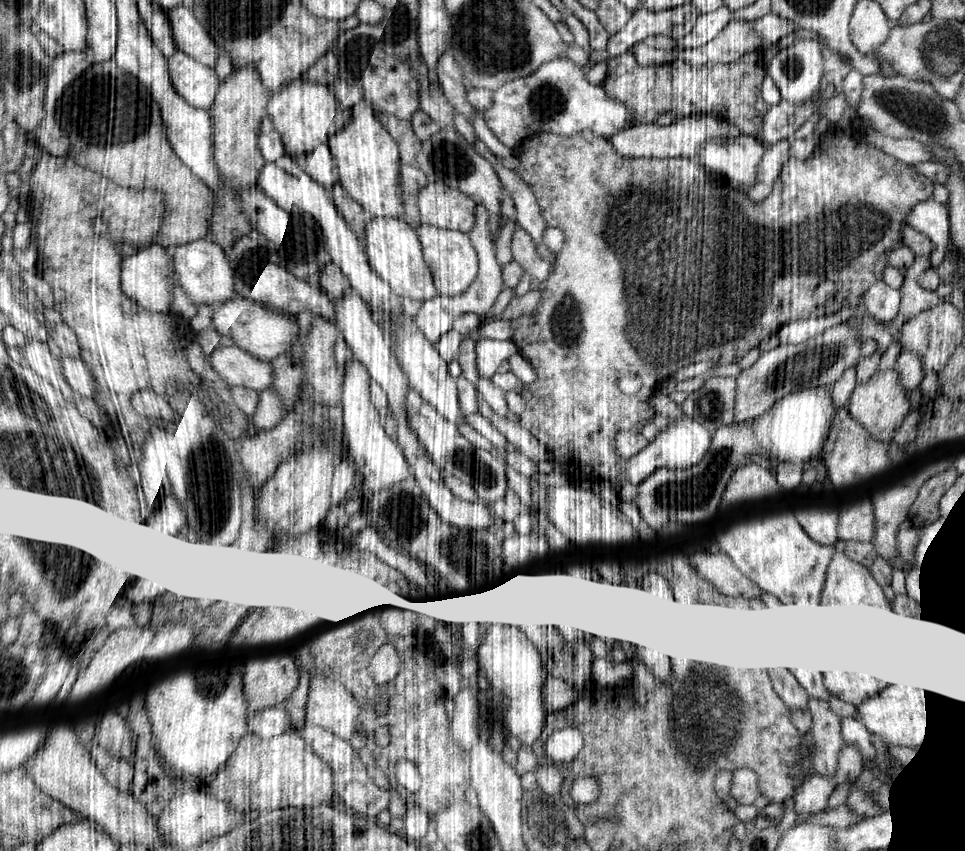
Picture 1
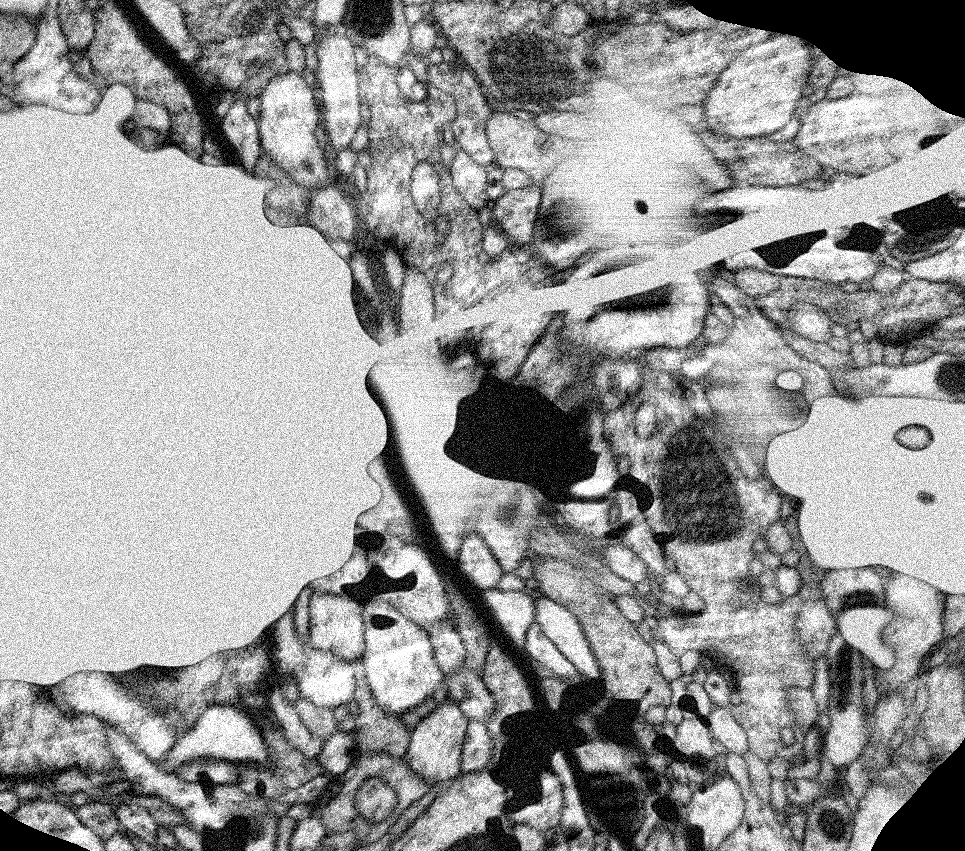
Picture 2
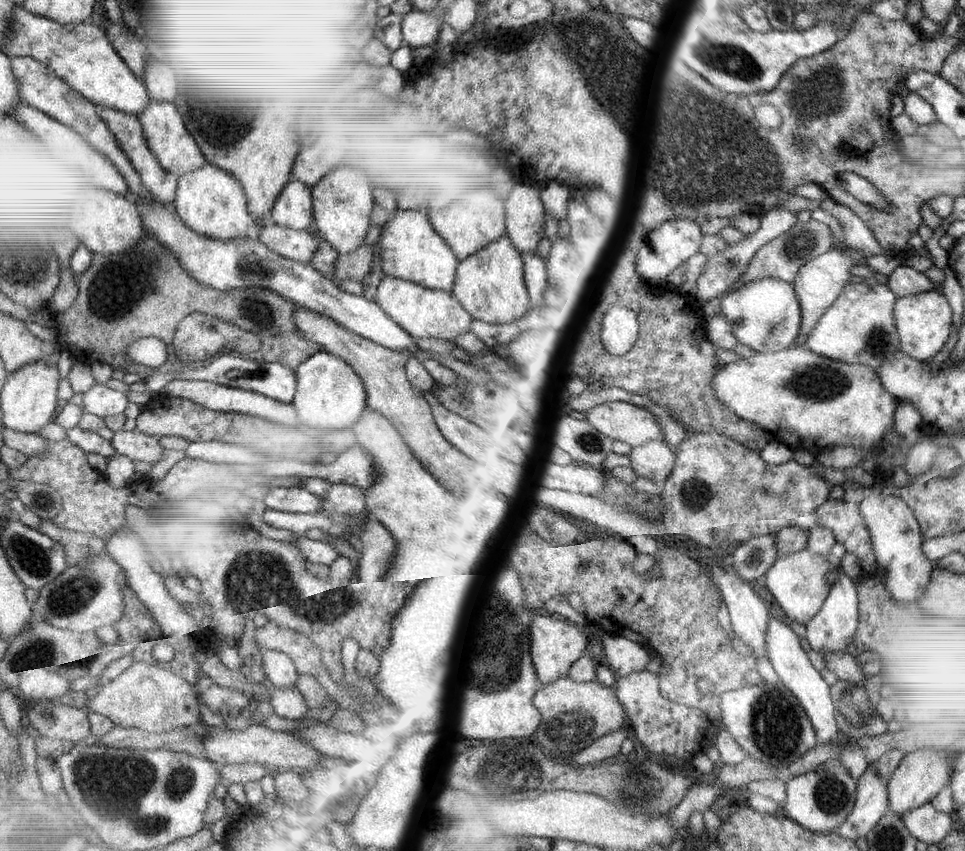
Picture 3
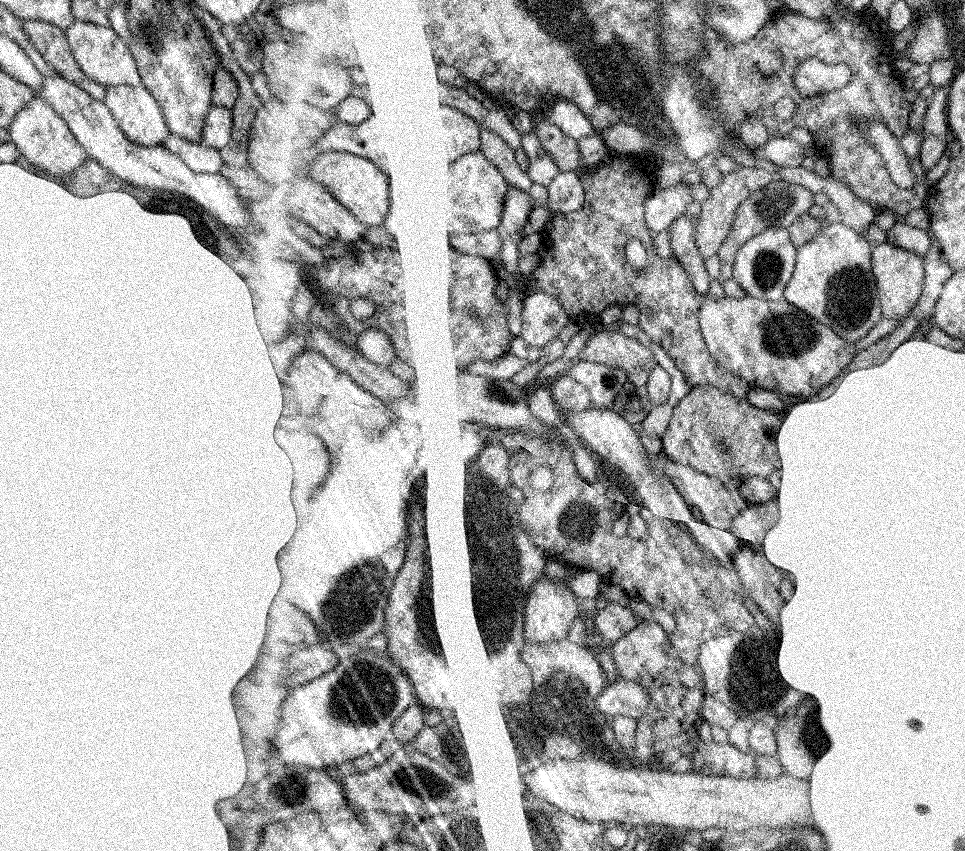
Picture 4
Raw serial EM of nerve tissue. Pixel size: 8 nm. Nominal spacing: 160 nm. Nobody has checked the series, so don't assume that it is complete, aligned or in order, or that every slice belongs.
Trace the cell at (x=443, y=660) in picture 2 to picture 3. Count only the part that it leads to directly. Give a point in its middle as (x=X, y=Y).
(x=360, y=264)

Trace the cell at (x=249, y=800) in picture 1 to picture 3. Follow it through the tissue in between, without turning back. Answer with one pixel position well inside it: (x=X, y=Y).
(x=577, y=713)

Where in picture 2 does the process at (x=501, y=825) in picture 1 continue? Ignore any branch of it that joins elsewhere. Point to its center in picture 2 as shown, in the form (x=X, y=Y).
(x=337, y=77)

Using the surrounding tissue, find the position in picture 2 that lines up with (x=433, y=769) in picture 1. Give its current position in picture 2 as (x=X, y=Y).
(x=397, y=84)

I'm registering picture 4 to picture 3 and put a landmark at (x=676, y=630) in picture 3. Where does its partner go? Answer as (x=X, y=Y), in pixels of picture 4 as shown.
(x=662, y=594)

